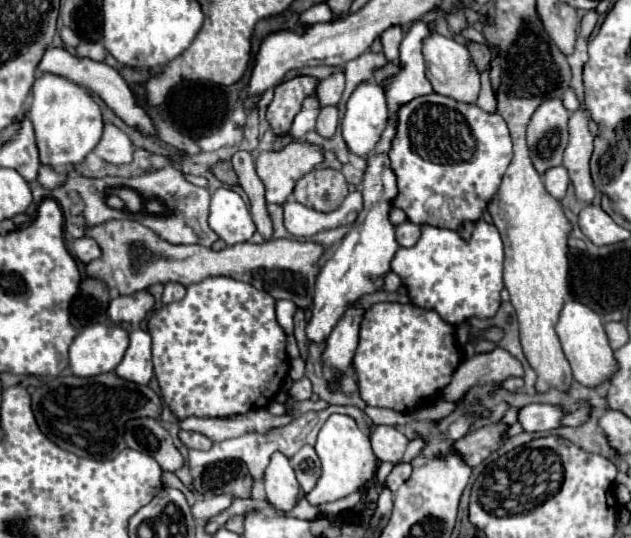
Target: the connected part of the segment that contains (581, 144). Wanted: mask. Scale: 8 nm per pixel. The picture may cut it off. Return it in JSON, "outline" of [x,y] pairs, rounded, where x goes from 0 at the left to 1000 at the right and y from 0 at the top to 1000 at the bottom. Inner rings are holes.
{"outline":[[[913,203],[900,225],[900,273],[894,281],[891,307],[903,325],[903,340],[910,344],[910,362],[916,374],[935,377],[945,362],[941,340],[935,333],[935,288],[941,277],[941,255],[932,240],[935,210],[926,203]]]}

